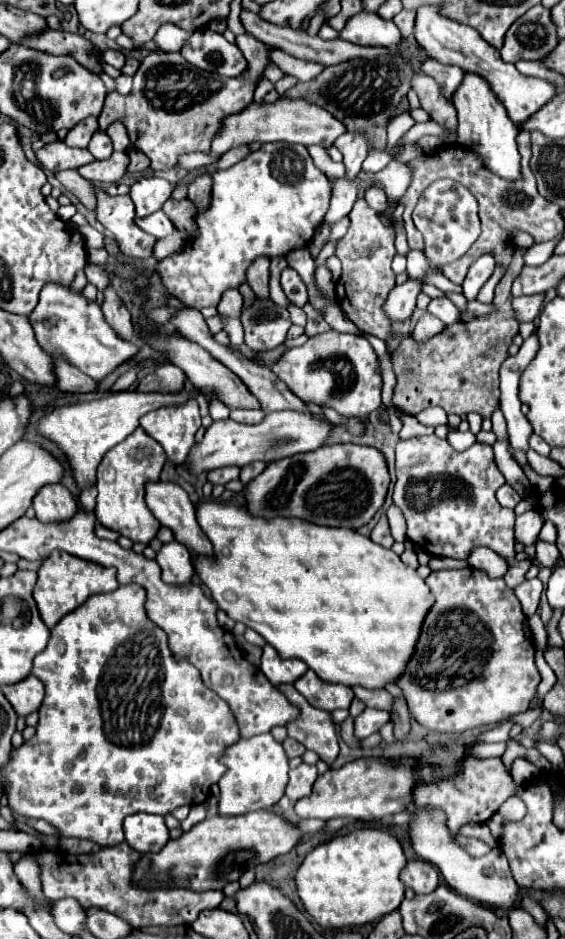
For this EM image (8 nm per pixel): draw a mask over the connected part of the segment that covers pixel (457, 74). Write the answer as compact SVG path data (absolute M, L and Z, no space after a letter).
M436 59L424 61L424 63L422 63L422 71L424 71L426 75L430 75L430 77L436 79L436 83L442 87L442 93L444 93L446 97L452 97L452 93L456 91L456 87L460 85L460 81L462 81L462 77L464 77L464 75L462 75L462 69L452 67L452 65L444 65L444 63L436 61Z

